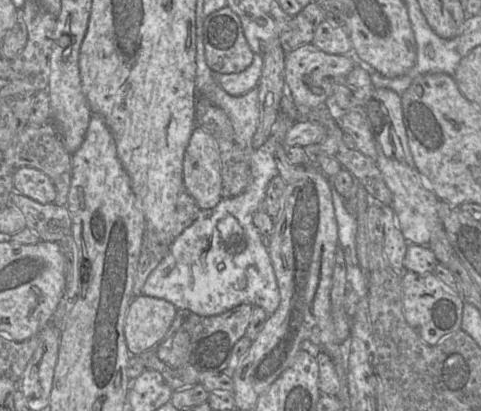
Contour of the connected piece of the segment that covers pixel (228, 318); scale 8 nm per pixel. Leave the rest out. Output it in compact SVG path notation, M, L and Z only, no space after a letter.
M250 304L238 305L222 314L203 317L190 310L178 309L175 319L165 338L154 348L139 355L141 364L147 368L160 372L175 391L183 388L201 385L208 391L226 391L233 393L234 385L231 378L231 358L235 344L246 335L253 306Z

